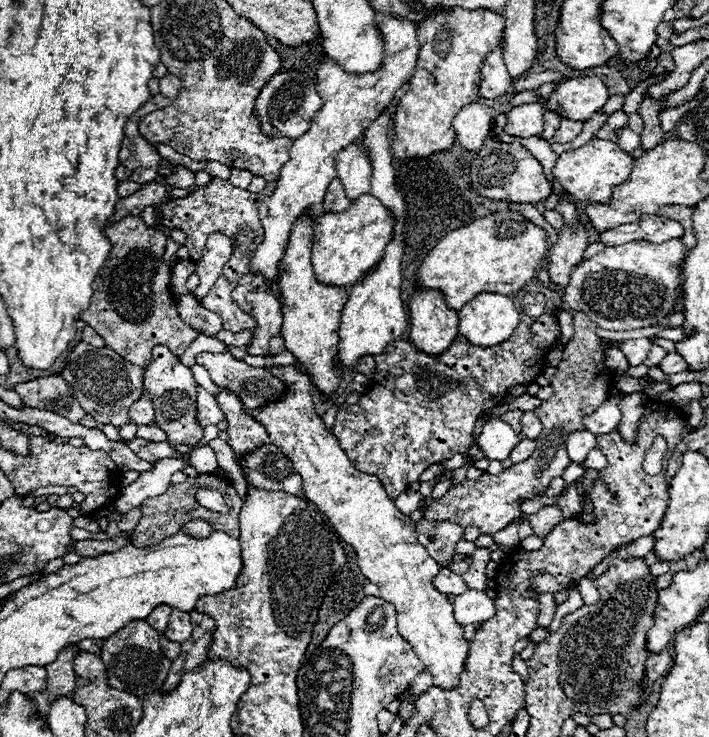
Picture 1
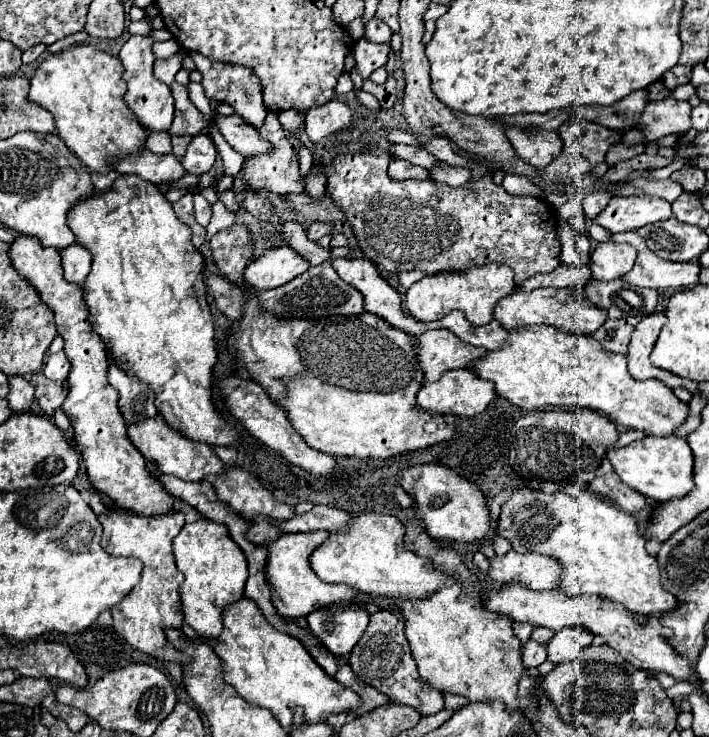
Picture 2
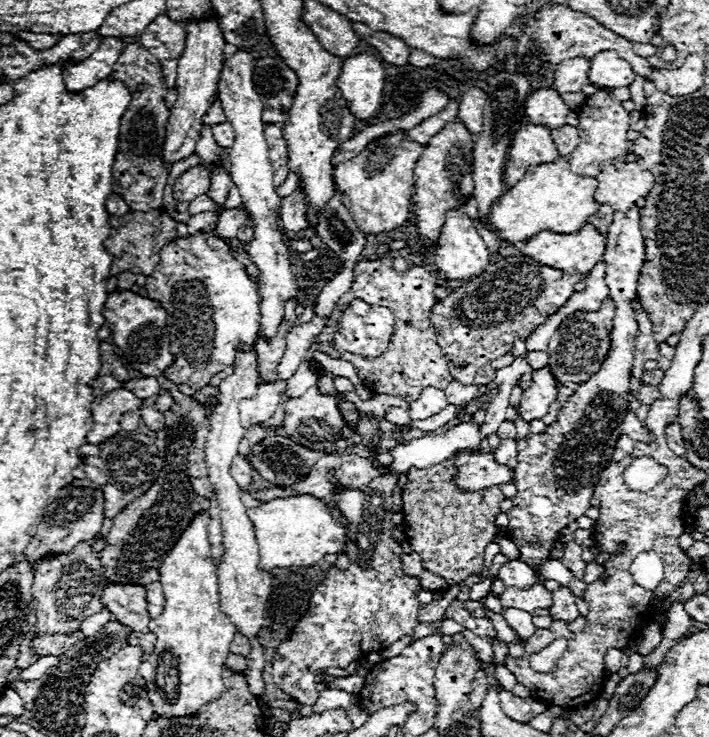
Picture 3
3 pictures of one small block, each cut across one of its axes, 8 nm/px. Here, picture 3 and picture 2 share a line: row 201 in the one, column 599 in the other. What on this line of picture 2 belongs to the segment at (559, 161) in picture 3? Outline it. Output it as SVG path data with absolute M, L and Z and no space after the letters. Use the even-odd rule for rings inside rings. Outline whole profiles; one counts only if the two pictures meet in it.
M568 484L552 494L544 494L540 490L524 490L520 488L516 494L508 498L500 512L500 534L510 540L512 548L518 552L538 552L546 556L554 556L562 562L562 582L558 590L568 596L596 594L616 602L622 602L630 612L638 612L644 616L662 616L674 608L678 608L680 600L676 600L670 592L662 588L658 562L654 556L646 552L646 540L638 534L636 520L630 514L614 508L612 504L600 500L596 494L578 484Z

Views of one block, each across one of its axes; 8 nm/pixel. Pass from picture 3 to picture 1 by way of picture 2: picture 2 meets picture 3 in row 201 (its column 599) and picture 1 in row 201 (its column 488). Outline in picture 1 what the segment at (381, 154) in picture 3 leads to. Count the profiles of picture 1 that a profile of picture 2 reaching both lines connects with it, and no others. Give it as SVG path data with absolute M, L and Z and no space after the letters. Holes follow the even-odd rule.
M362 194L360 198L352 200L350 208L340 214L322 214L314 224L314 240L312 240L312 266L316 278L322 284L334 284L334 286L352 286L354 282L358 282L364 272L368 272L382 260L384 248L394 236L394 222L396 222L394 214L372 194Z

